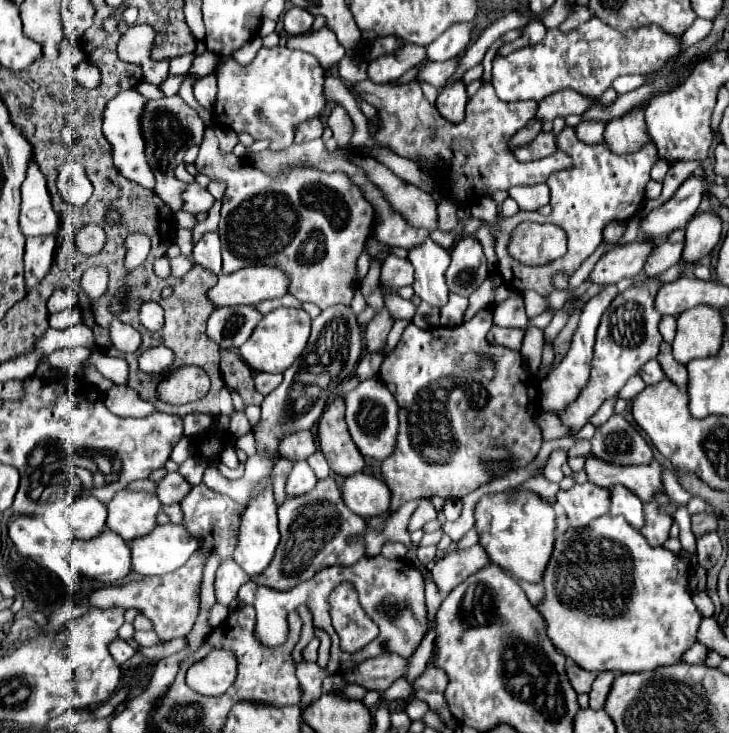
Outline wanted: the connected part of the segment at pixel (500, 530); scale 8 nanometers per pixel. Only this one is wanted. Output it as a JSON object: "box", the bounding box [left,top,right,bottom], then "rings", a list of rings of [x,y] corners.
{"box":[476,489,556,583],"rings":[[[508,489],[508,491],[504,491],[504,493],[496,493],[496,495],[484,495],[484,497],[478,501],[478,505],[476,505],[476,529],[478,529],[478,533],[480,533],[480,543],[482,543],[482,547],[488,551],[490,559],[492,559],[496,565],[500,565],[502,569],[506,569],[506,571],[508,571],[514,579],[518,579],[518,581],[542,583],[542,573],[544,573],[544,569],[546,569],[546,565],[548,565],[548,561],[550,561],[550,555],[552,555],[552,551],[554,551],[554,539],[556,539],[556,533],[554,533],[554,509],[552,509],[552,505],[550,505],[548,501],[542,501],[538,495],[528,493],[528,491],[516,493],[514,489]]]}

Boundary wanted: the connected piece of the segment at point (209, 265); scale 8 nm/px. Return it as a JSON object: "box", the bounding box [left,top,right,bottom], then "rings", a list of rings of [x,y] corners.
{"box":[194,233,222,275],"rings":[[[204,233],[200,241],[194,245],[194,261],[196,265],[220,275],[222,257],[220,257],[220,237],[218,233]]]}

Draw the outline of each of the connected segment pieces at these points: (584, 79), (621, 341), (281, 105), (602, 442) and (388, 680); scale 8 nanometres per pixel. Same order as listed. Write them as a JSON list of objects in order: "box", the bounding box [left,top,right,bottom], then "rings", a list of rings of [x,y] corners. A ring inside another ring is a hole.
[{"box":[492,17,682,101],"rings":[[[598,17],[582,23],[570,33],[548,29],[546,37],[532,47],[524,47],[506,57],[496,57],[492,67],[492,85],[502,101],[534,99],[542,101],[546,95],[560,89],[574,89],[586,97],[600,97],[620,75],[644,75],[660,71],[682,45],[682,37],[666,35],[658,25],[646,25],[634,31],[618,33]]]},{"box":[560,281,662,433],"rings":[[[648,281],[642,287],[630,287],[614,297],[606,313],[602,315],[598,333],[596,333],[596,345],[594,345],[594,359],[592,359],[592,371],[590,371],[590,383],[582,389],[580,397],[568,407],[566,413],[560,415],[562,423],[574,427],[572,433],[580,431],[584,423],[600,409],[600,405],[616,397],[618,391],[624,387],[624,383],[638,373],[646,361],[656,359],[658,347],[662,343],[662,335],[658,333],[658,321],[660,313],[654,309],[654,295],[658,291],[660,283]]]},{"box":[212,47,326,151],"rings":[[[262,47],[250,65],[238,65],[234,59],[228,59],[218,67],[216,77],[220,113],[212,115],[214,121],[236,133],[246,131],[254,139],[268,139],[270,151],[288,149],[294,143],[298,123],[320,117],[326,109],[324,69],[314,55],[304,51]]]},{"box":[590,415,654,465],"rings":[[[612,415],[604,425],[596,427],[590,441],[592,455],[618,465],[650,465],[654,459],[652,447],[644,437],[620,415]]]},{"box":[344,651,410,691],"rings":[[[382,651],[380,655],[366,659],[358,667],[344,673],[348,683],[364,685],[372,691],[386,691],[394,681],[404,679],[408,675],[410,659],[402,659],[402,655],[394,655],[392,651]]]}]

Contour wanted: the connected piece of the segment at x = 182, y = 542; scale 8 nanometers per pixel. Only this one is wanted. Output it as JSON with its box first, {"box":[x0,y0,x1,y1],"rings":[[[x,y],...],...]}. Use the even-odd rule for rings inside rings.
{"box":[128,525,196,575],"rings":[[[158,525],[146,537],[128,543],[132,551],[132,571],[138,575],[164,575],[182,567],[196,551],[196,541],[182,525]]]}

